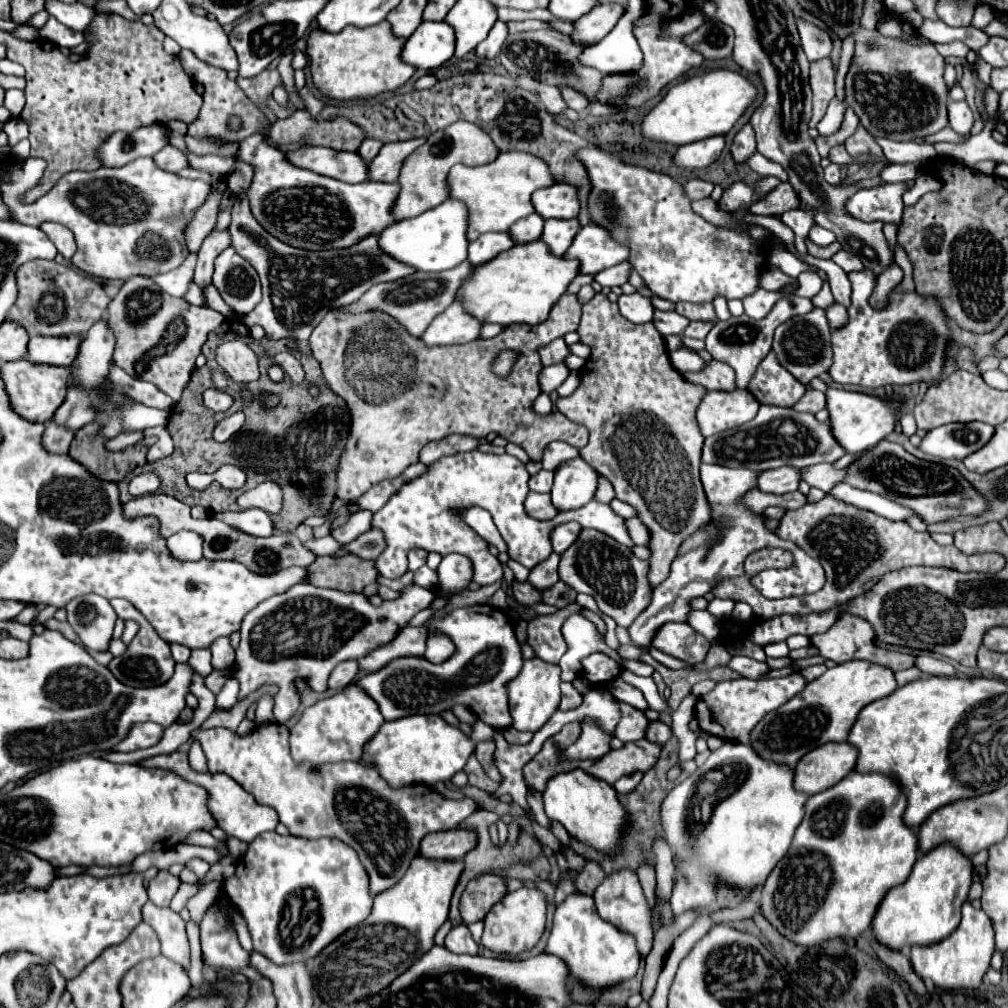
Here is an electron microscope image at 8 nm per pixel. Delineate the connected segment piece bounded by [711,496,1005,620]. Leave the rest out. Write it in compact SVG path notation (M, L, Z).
M825 496L819 502L806 503L797 510L787 510L785 516L779 520L779 528L775 530L775 534L779 538L795 542L803 552L819 560L827 574L827 582L815 594L793 596L783 600L763 598L763 594L753 588L747 574L741 578L725 578L717 582L717 586L711 590L713 596L743 600L751 604L753 616L757 620L769 620L779 614L811 614L833 610L871 590L887 572L909 566L945 566L961 572L999 572L1005 564L1005 558L1001 554L967 556L955 546L939 546L929 532L915 532L905 522L887 520L879 514L839 502L833 496Z

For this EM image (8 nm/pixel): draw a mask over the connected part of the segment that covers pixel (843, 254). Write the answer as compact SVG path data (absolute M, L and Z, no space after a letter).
M839 250L839 252L833 256L833 262L837 262L845 272L853 272L853 270L857 270L857 268L863 268L861 260L859 260L857 256L849 254L847 250Z

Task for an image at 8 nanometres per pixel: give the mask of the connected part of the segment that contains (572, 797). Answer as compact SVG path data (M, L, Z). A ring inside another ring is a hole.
M579 768L571 772L561 772L549 778L547 788L543 792L543 802L545 802L547 816L551 820L559 820L571 836L597 848L603 854L609 854L615 850L619 832L627 822L627 814L619 804L617 792L611 784L587 772L581 772Z

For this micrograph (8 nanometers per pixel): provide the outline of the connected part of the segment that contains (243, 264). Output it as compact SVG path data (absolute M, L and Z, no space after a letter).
M233 248L215 258L213 286L235 314L249 314L261 302L261 284L255 268Z

